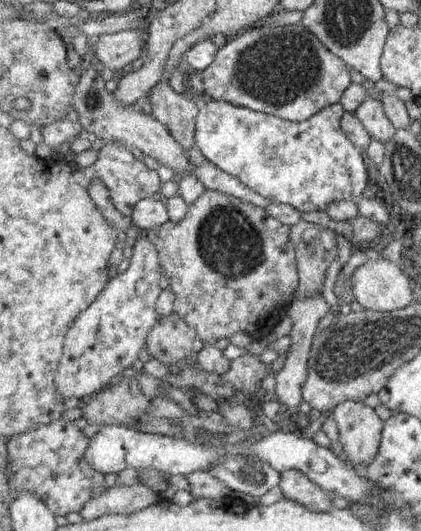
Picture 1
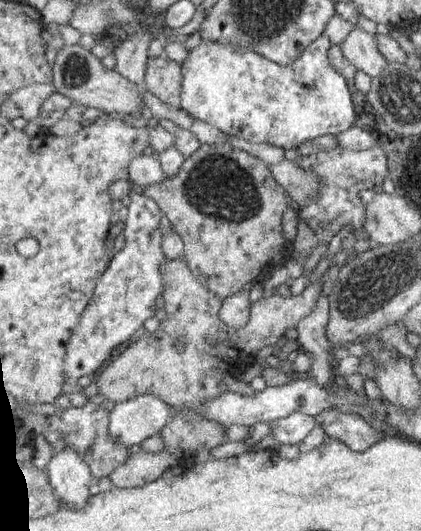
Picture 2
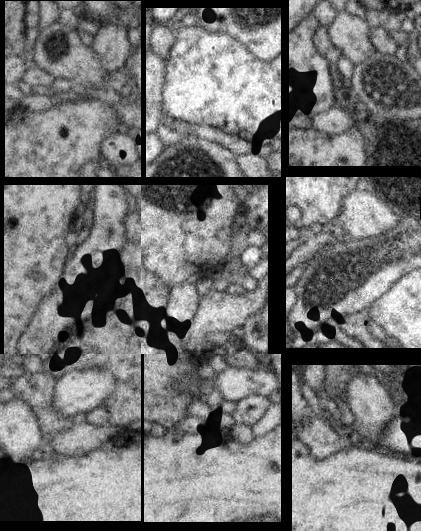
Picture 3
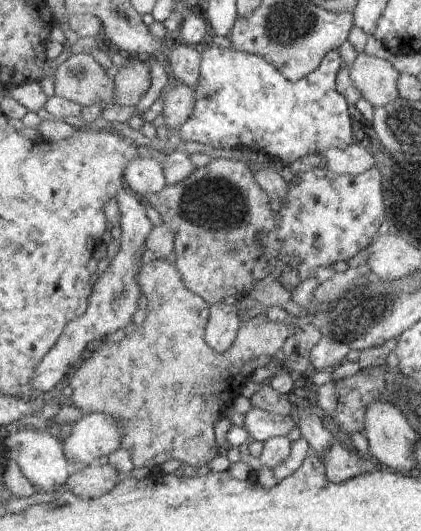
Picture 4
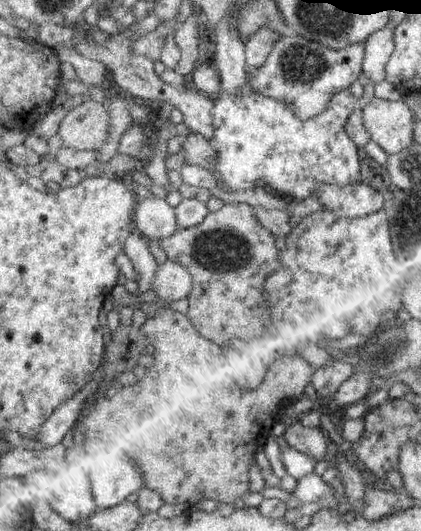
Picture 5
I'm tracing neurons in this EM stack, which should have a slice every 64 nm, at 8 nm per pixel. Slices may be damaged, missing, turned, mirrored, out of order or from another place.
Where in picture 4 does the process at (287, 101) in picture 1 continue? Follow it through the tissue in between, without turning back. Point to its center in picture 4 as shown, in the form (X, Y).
(294, 35)

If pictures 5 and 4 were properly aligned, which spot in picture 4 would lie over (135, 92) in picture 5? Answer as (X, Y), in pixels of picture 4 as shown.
(126, 44)

